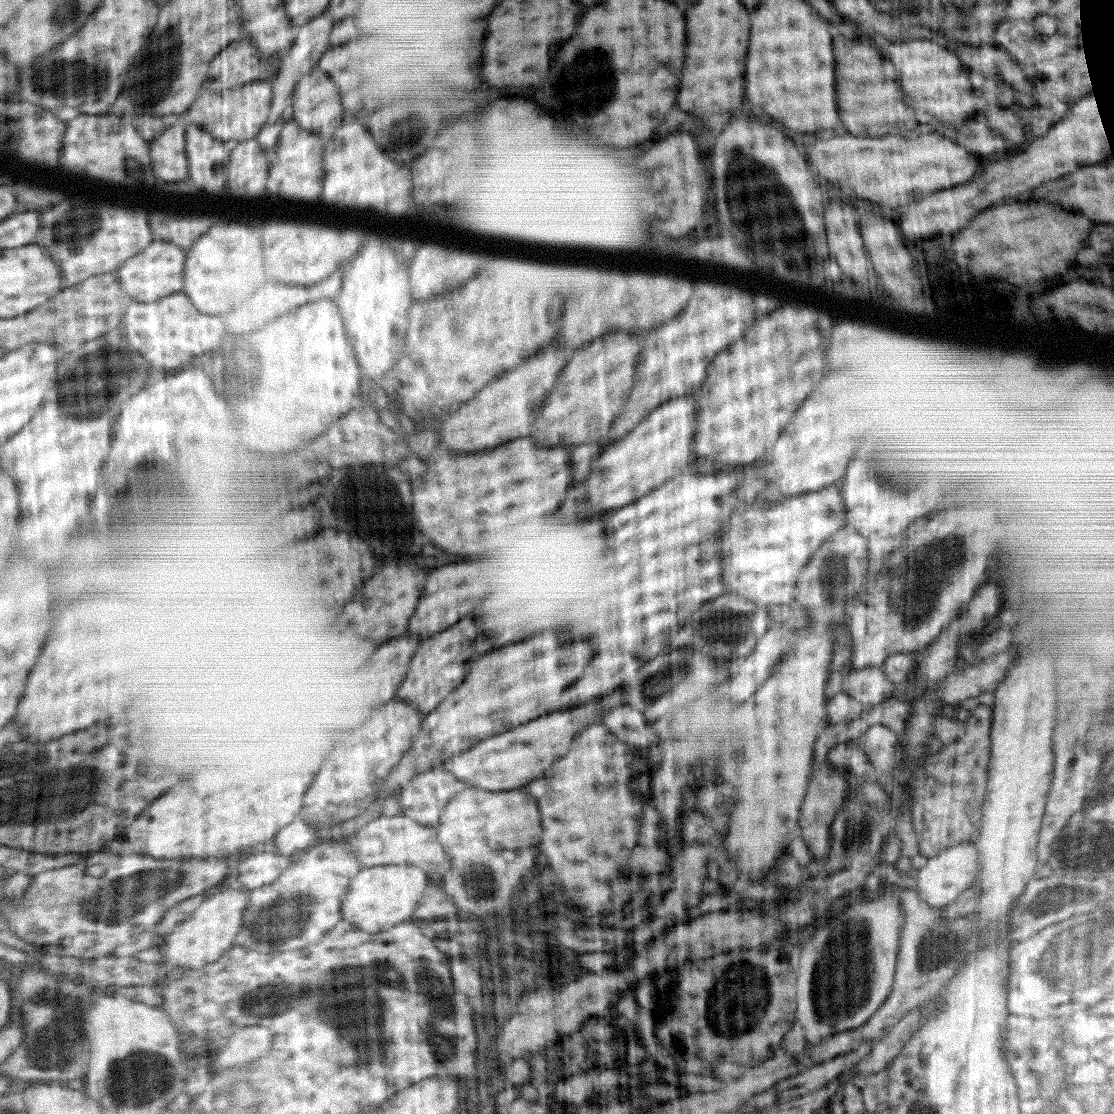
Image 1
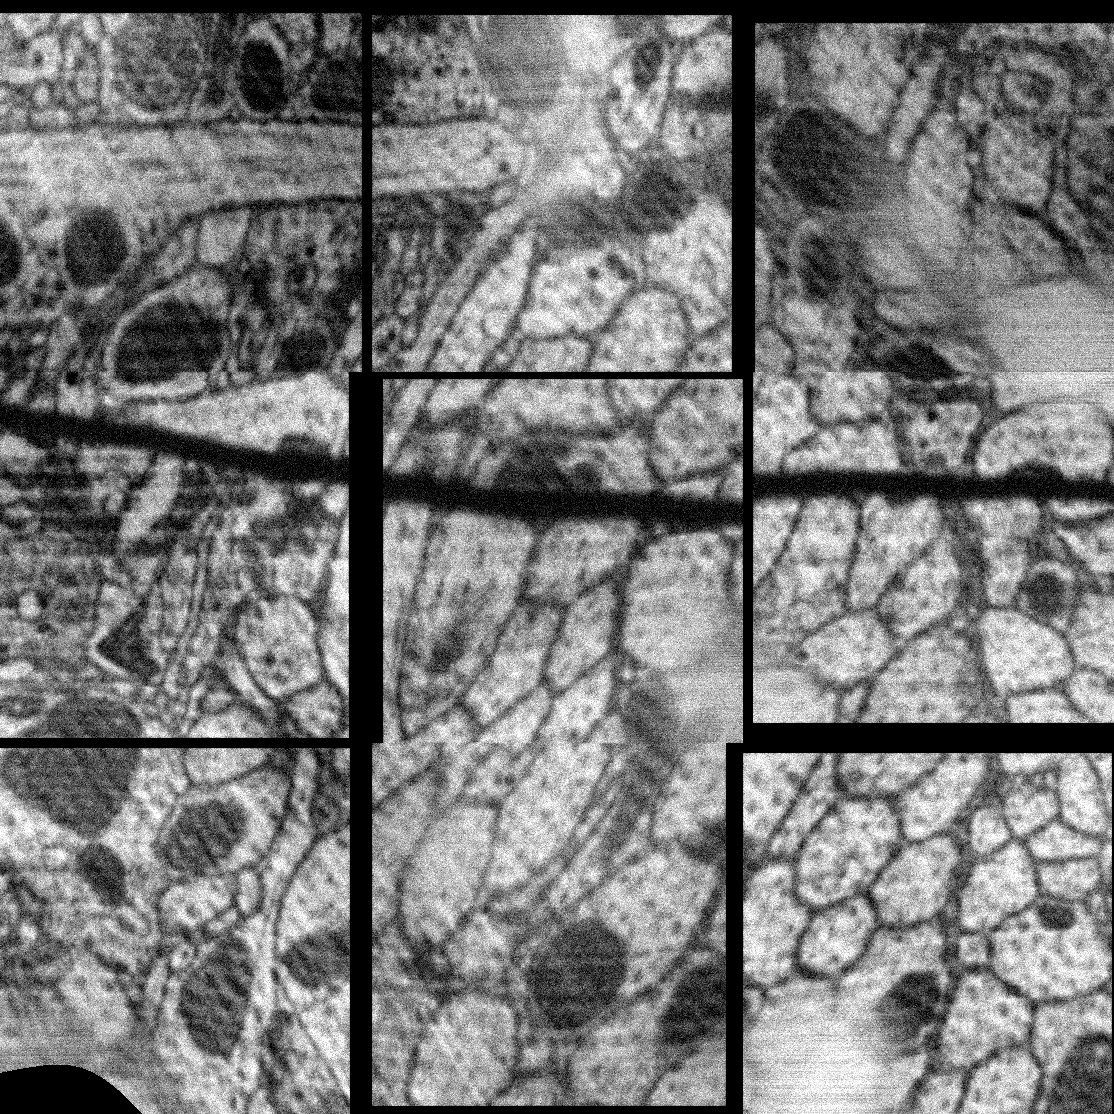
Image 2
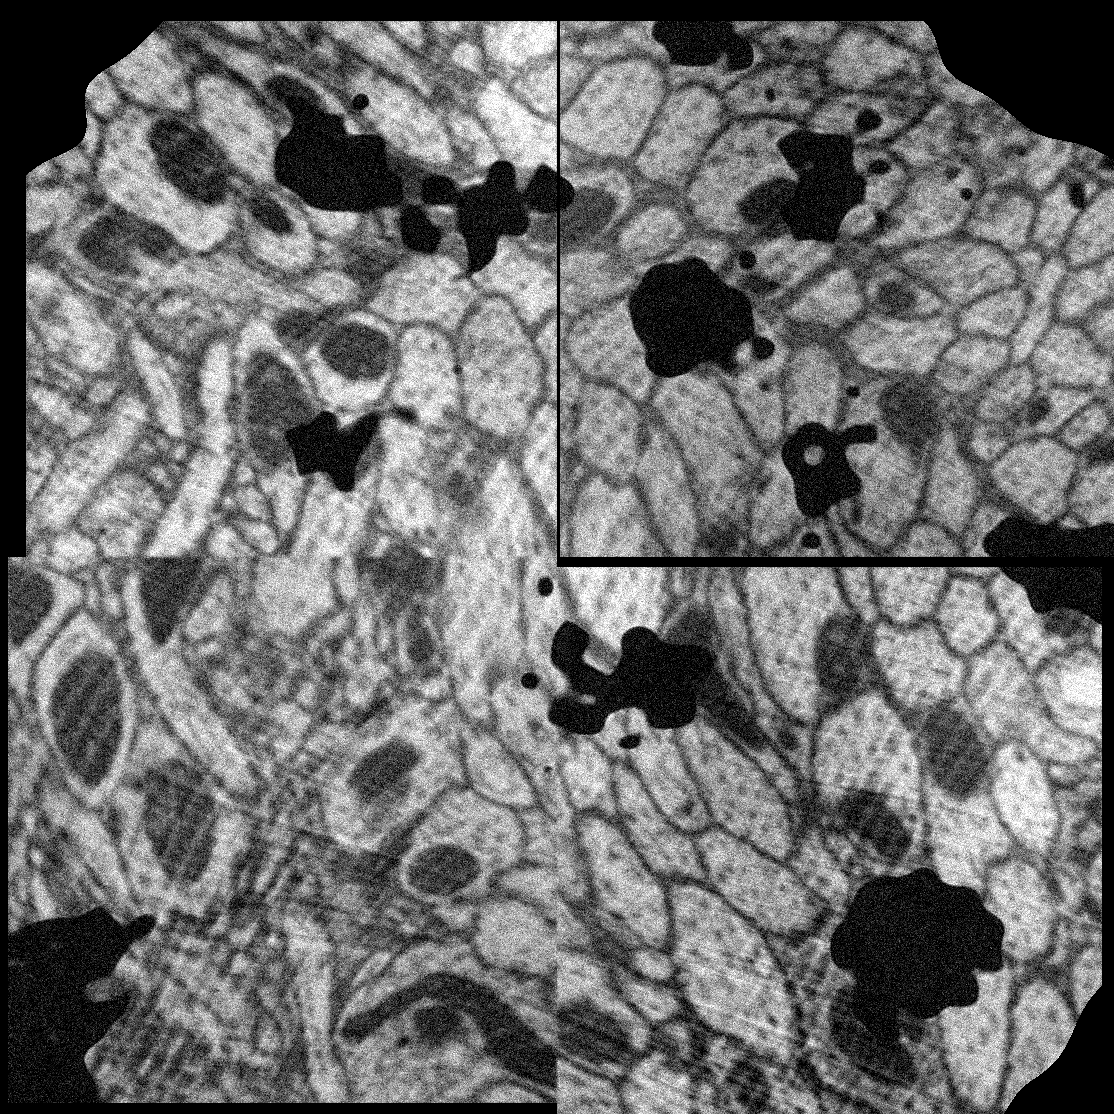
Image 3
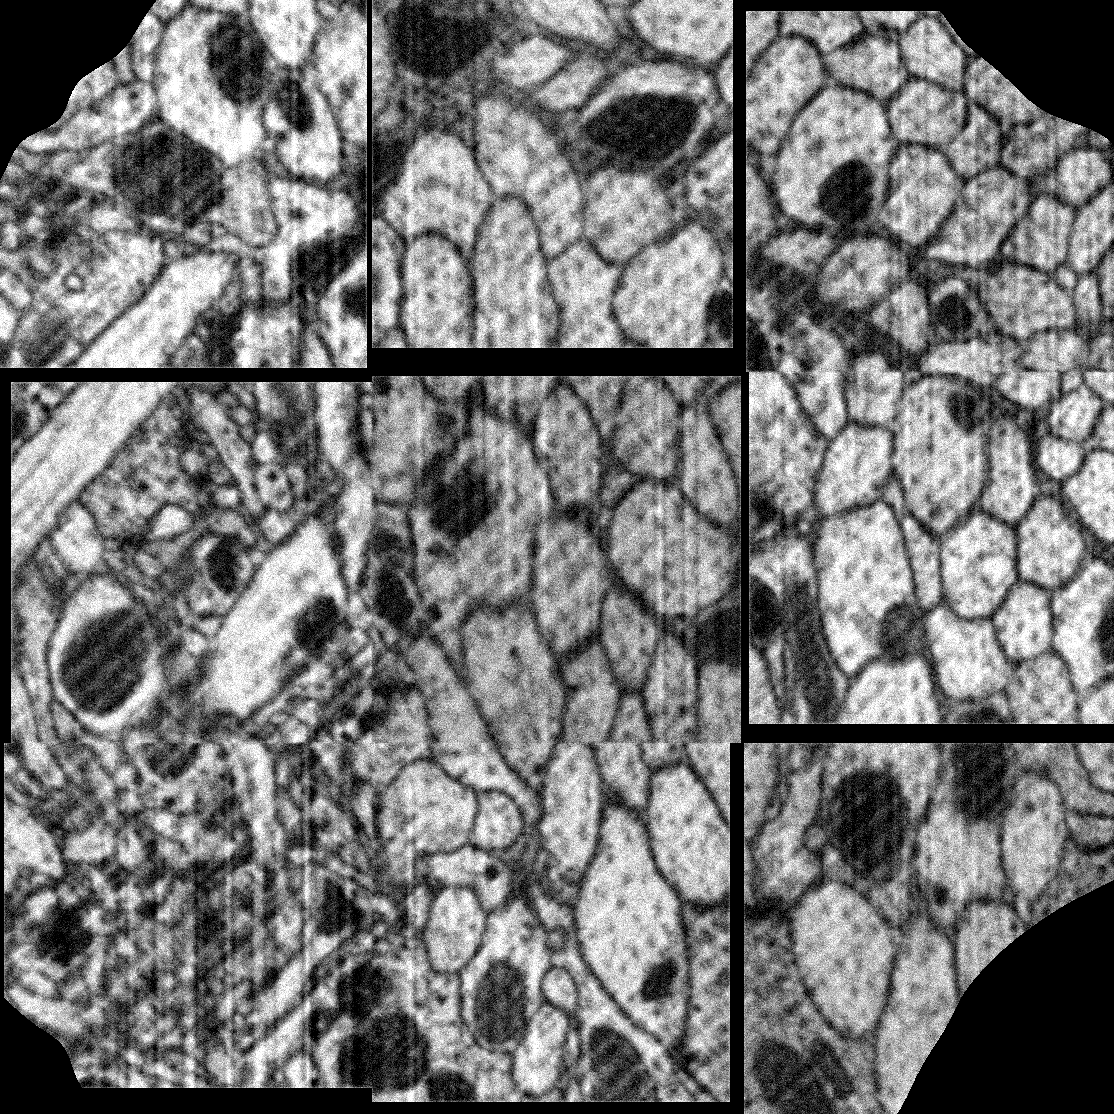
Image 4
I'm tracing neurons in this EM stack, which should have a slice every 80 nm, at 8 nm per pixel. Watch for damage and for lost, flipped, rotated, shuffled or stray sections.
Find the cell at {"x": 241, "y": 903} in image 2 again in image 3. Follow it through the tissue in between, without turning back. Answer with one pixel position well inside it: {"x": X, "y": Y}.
{"x": 654, "y": 1001}

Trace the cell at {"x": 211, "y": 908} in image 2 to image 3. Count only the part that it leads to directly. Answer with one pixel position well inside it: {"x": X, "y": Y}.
{"x": 660, "y": 1097}

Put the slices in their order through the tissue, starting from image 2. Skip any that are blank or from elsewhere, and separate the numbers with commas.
2, 4, 1, 3

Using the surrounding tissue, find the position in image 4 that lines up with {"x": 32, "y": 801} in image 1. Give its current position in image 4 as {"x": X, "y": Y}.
{"x": 789, "y": 1087}

